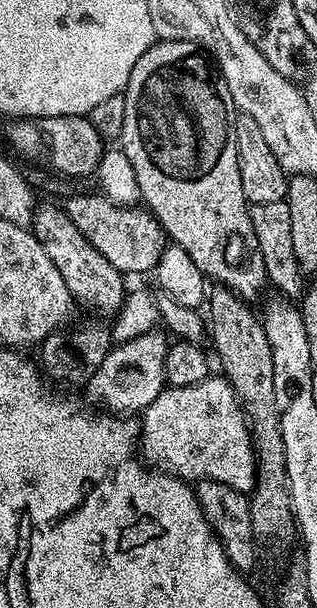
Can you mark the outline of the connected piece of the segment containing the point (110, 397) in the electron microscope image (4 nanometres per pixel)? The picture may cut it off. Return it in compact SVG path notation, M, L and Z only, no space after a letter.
M149 331L138 335L129 341L120 341L113 344L112 350L102 359L102 363L94 371L94 375L86 386L86 392L96 401L101 401L105 405L107 412L112 415L140 415L154 399L166 388L166 357L170 346L170 341L163 332Z

